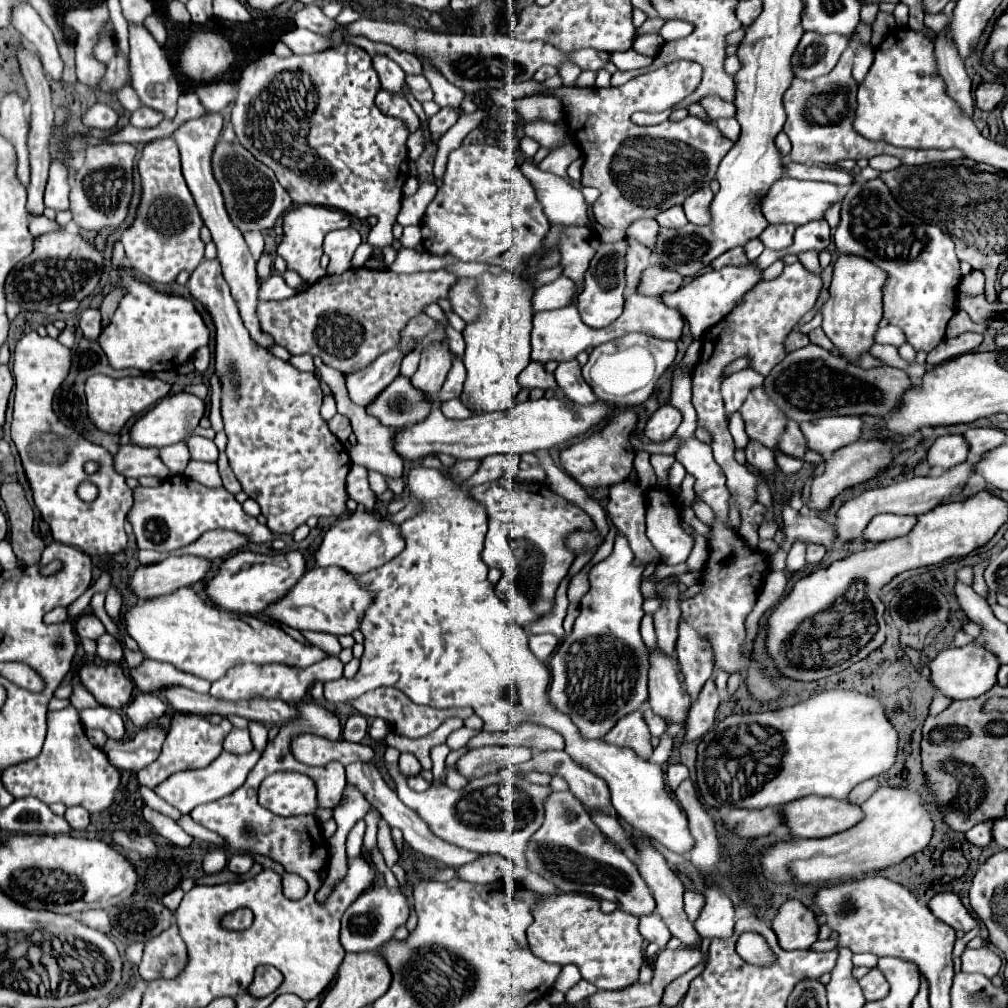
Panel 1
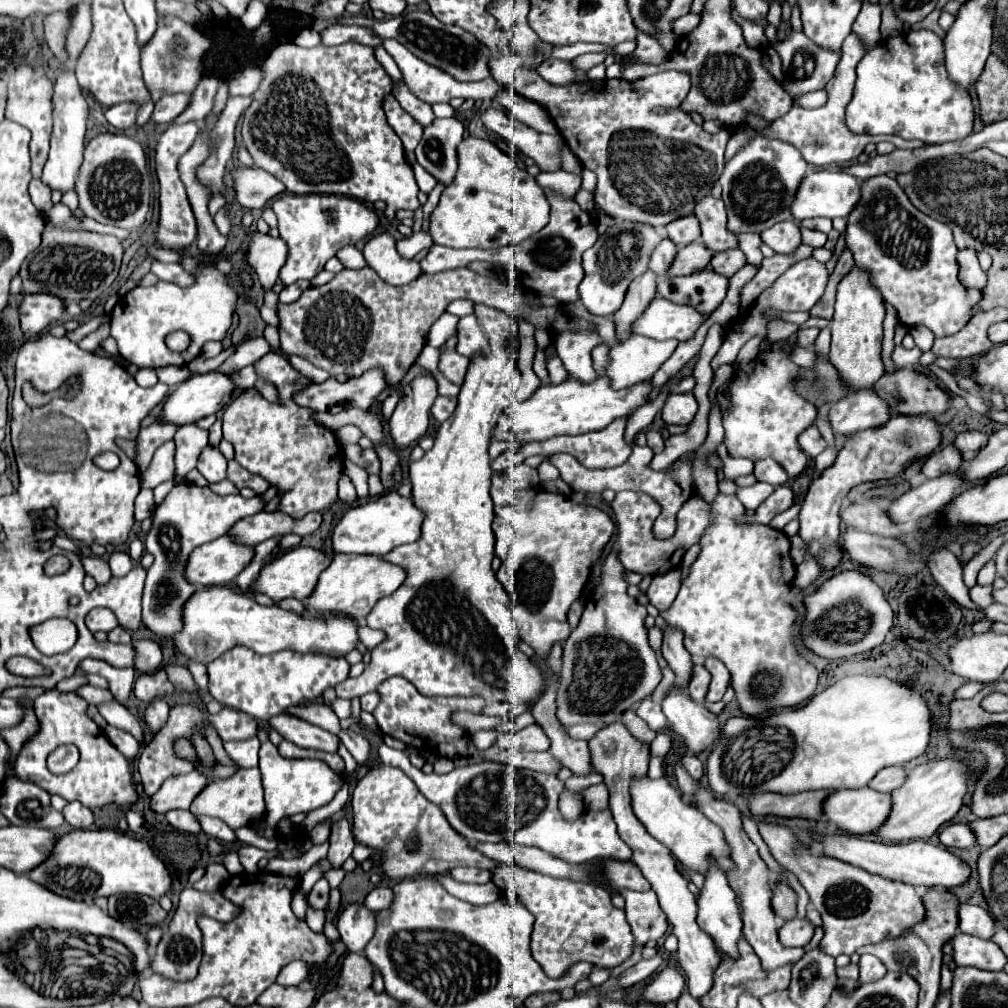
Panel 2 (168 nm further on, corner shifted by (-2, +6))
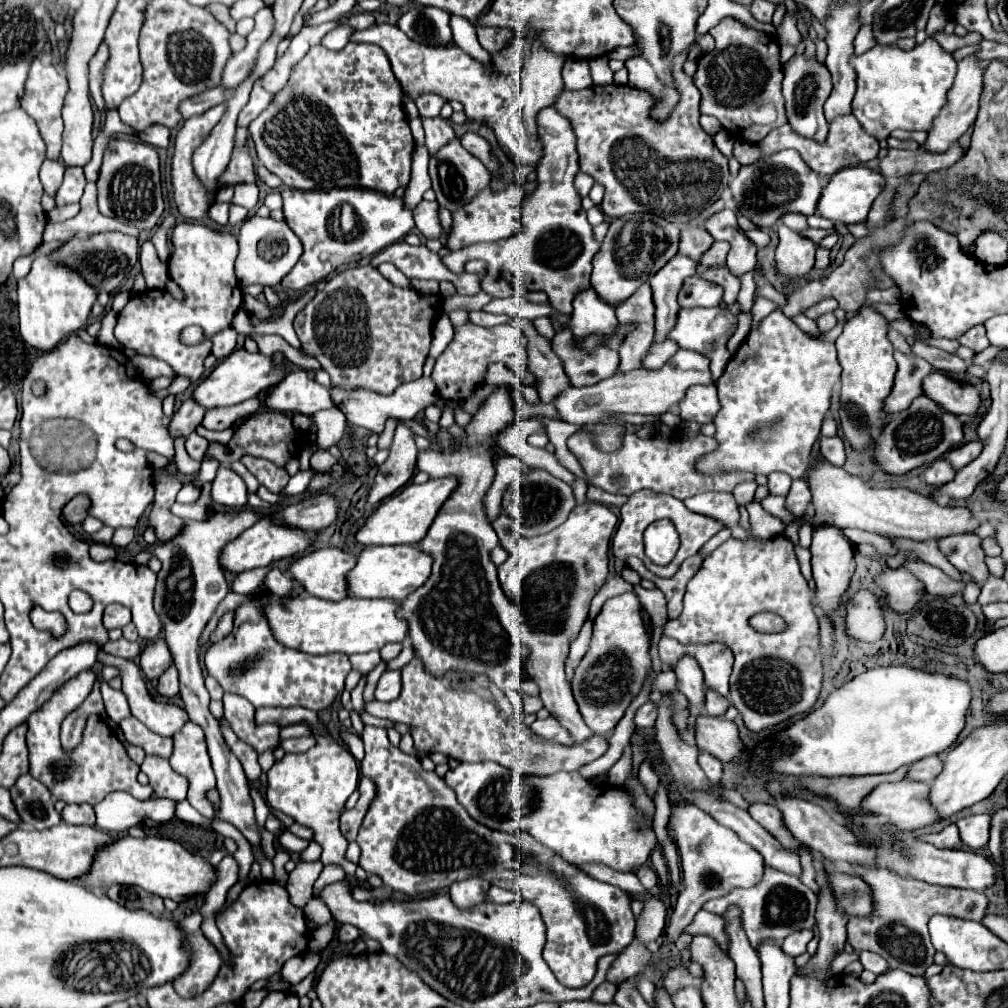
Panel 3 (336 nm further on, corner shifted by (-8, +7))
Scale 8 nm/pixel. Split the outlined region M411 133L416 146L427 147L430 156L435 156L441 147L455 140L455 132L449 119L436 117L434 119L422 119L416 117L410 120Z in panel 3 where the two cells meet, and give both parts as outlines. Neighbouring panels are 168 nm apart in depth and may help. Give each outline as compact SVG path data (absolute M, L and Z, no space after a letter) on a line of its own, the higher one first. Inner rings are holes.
M416 117L410 120L411 133L416 146L423 146L426 141L422 117Z
M436 117L434 119L422 119L426 141L424 145L427 147L430 156L435 156L441 147L452 143L455 140L455 132L449 119Z

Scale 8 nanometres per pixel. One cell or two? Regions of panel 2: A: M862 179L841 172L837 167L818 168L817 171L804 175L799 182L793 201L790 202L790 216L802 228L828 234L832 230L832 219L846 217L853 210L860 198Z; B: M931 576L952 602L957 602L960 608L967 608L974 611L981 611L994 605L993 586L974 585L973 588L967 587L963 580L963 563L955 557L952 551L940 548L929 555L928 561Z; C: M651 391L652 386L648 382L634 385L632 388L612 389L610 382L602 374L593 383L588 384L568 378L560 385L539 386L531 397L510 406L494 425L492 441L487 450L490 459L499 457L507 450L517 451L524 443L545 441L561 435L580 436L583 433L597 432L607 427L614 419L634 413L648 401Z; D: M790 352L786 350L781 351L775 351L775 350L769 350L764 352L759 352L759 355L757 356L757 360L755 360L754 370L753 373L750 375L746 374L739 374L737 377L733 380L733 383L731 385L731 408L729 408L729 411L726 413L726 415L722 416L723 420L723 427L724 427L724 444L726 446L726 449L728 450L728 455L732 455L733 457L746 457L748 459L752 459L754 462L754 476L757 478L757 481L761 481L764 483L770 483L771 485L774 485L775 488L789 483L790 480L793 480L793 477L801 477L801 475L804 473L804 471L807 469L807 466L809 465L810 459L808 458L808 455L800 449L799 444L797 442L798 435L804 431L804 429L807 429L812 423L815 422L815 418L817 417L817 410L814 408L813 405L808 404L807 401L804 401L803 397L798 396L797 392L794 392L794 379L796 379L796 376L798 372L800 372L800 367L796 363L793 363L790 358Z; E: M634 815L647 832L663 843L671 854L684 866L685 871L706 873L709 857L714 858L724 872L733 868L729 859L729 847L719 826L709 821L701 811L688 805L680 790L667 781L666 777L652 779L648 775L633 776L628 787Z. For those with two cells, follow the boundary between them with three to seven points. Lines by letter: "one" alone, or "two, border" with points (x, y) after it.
A: two, border (831, 219), (809, 217), (798, 222)
B: two, border (970, 588), (969, 595), (971, 599), (982, 609)
C: two, border (492, 440), (518, 440), (522, 443)
D: two, border (754, 462), (761, 457), (770, 456), (784, 470), (789, 480)
E: one

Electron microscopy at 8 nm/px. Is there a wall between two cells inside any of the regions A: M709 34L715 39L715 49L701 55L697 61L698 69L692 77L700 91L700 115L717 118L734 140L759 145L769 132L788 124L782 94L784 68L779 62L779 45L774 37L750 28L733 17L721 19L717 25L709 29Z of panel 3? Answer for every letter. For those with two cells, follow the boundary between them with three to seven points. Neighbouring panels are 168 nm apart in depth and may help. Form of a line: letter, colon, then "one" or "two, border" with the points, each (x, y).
A: one

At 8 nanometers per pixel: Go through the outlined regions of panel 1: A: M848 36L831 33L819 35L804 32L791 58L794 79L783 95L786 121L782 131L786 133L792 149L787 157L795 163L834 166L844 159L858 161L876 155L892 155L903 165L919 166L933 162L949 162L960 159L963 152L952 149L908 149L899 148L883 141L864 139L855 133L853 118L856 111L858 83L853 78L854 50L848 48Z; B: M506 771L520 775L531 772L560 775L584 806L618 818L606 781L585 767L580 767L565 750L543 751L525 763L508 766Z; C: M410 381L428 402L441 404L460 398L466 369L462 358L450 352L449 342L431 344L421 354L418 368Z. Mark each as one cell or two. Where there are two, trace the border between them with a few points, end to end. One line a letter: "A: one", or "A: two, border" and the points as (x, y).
A: two, border (848, 48), (825, 74), (811, 80), (794, 78)
B: one
C: two, border (453, 355), (448, 373), (435, 395), (436, 400)

